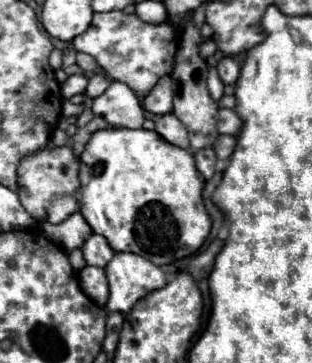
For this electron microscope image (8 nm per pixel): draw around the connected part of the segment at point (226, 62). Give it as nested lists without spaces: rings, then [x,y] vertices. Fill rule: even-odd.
[[[224,58],[218,62],[218,74],[220,74],[220,80],[224,84],[236,84],[238,76],[240,76],[240,66],[234,58]]]

